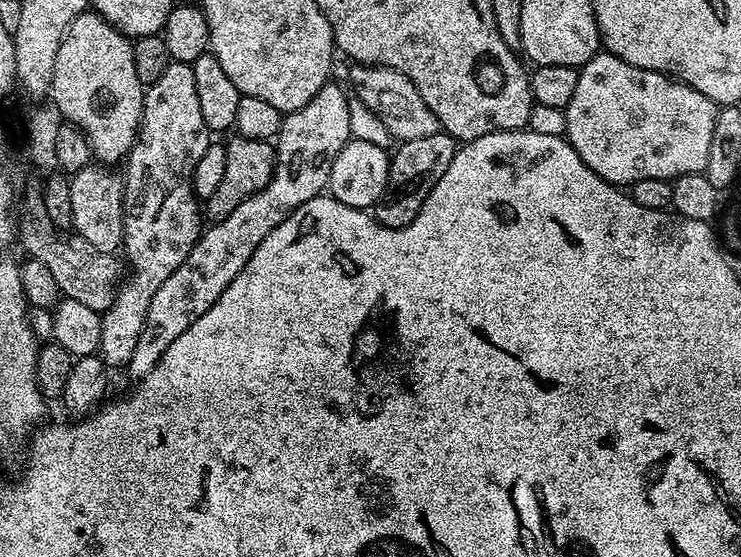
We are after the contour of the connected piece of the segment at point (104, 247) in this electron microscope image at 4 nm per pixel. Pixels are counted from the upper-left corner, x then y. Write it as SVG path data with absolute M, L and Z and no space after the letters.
M93 162L86 170L78 170L70 178L70 214L72 215L72 228L75 235L81 236L94 250L116 254L121 251L124 242L124 177L116 176L111 167L101 166Z

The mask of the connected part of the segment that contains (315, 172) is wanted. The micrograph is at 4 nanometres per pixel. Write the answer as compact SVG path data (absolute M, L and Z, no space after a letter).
M327 82L318 90L314 98L310 98L310 102L296 112L287 113L281 119L280 132L274 141L276 167L271 182L262 190L255 192L253 196L247 196L234 210L234 214L230 214L230 218L215 221L208 226L212 228L205 227L200 233L200 240L194 246L194 250L186 254L186 262L182 262L182 266L178 266L178 270L174 270L174 274L170 274L170 278L166 278L166 282L158 286L158 294L154 294L150 302L150 310L146 310L146 322L142 326L142 334L138 334L138 346L134 346L134 354L126 365L126 372L133 376L133 381L139 382L146 374L150 374L158 358L166 354L170 342L174 342L174 338L178 338L187 329L195 326L198 318L202 318L202 314L206 314L206 310L210 310L210 306L214 306L214 302L222 298L222 290L226 290L226 286L230 286L230 282L238 278L246 262L250 262L250 254L254 254L262 238L266 238L266 234L270 234L274 226L286 222L291 212L305 207L315 196L321 195L327 189L330 166L334 166L334 158L338 158L338 150L342 150L342 146L346 146L351 137L350 106L348 105L350 96L347 91L345 92L334 82Z

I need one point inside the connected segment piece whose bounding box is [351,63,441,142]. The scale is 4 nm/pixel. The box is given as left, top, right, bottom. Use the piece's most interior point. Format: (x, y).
(391, 96)

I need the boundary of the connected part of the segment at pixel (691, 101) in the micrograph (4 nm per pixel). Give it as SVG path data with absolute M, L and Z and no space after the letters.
M601 50L578 70L574 98L564 109L564 136L574 146L578 158L606 182L617 186L630 186L642 182L642 178L671 182L682 174L704 171L710 158L710 137L714 134L717 111L718 105L713 100L706 98L706 94L698 94L689 84L662 72L630 66L630 62L622 62L622 58Z

